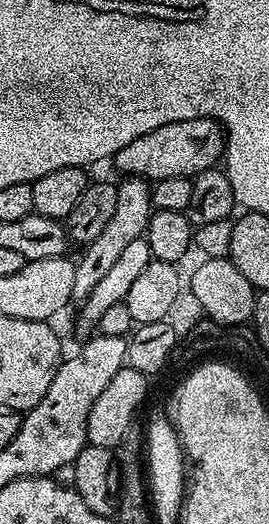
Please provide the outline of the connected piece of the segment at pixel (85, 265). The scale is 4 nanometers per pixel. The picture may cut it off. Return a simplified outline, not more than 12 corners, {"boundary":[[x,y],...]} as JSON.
{"boundary":[[149,181],[116,184],[102,234],[75,261],[73,297],[88,296],[154,211]]}

